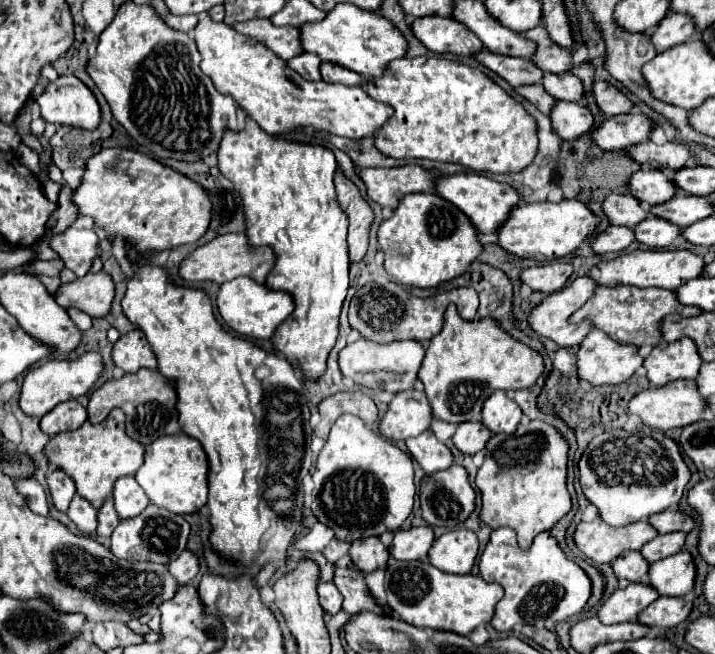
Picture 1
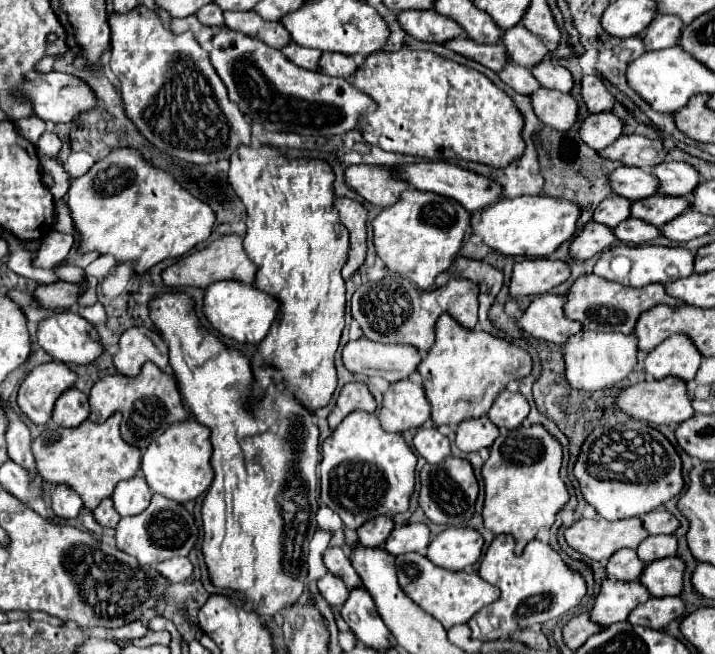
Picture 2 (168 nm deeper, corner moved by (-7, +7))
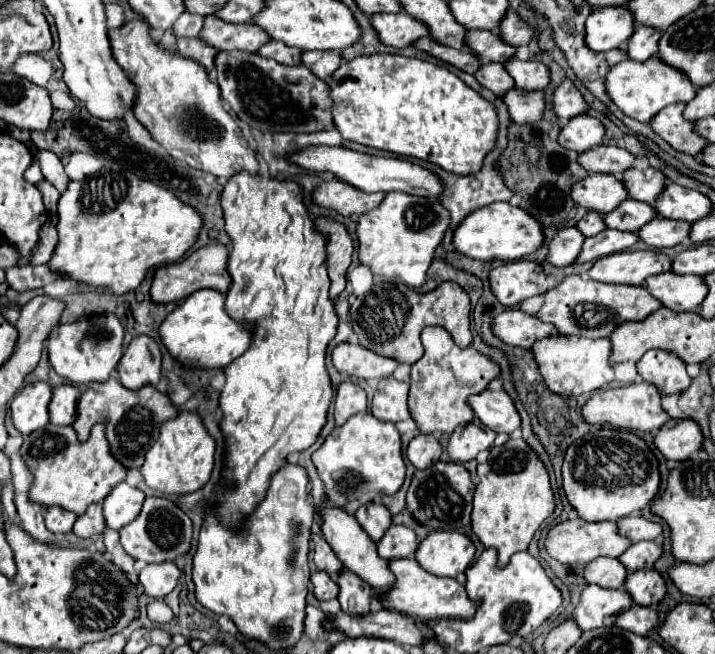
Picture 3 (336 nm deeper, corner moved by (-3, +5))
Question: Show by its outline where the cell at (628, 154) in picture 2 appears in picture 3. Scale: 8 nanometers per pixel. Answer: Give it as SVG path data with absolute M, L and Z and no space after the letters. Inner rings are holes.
M599 145L579 155L579 163L589 173L611 173L621 177L623 171L631 169L635 163L635 155L621 147Z

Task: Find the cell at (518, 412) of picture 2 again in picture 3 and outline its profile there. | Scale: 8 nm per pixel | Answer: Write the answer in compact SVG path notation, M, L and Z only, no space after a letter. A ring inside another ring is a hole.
M483 391L469 399L479 421L495 433L513 433L521 427L521 417L507 391Z

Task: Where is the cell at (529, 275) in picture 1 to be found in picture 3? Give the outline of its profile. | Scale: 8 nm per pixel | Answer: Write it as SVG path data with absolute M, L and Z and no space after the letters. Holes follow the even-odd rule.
M513 261L495 267L489 273L493 295L505 305L513 307L533 295L547 291L547 275L539 263Z

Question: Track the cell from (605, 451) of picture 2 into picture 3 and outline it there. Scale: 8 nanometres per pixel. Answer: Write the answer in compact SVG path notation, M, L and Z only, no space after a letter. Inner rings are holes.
M603 425L601 431L571 443L563 463L563 489L585 521L617 521L645 509L659 493L659 461L635 433Z

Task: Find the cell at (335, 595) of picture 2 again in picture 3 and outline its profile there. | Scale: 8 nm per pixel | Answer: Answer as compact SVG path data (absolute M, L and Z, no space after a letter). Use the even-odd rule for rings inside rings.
M313 571L313 575L311 575L311 583L313 583L313 593L315 593L315 597L317 597L319 601L335 599L337 593L339 593L337 583L335 583L333 577L327 575L327 573Z

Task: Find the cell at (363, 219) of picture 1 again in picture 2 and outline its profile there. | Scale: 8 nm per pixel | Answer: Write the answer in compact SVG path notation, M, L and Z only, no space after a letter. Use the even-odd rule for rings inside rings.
M339 197L335 199L335 209L339 213L339 221L345 225L345 229L349 231L349 253L347 253L347 261L345 267L341 269L343 279L347 281L365 261L365 253L367 253L367 211L363 205Z

